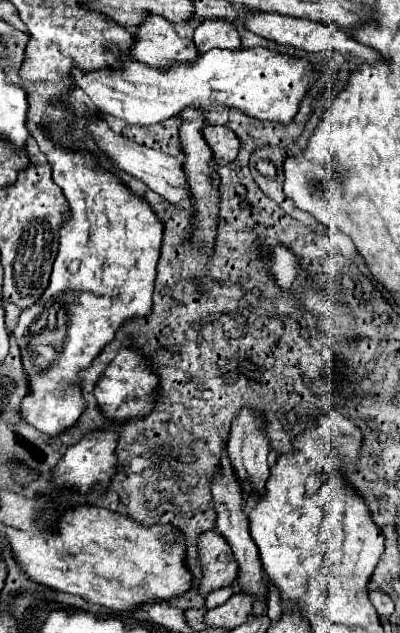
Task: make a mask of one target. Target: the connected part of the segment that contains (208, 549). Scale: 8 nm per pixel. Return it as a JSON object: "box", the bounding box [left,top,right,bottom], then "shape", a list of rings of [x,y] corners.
{"box":[198,530,238,596],"shape":[[[216,530],[202,532],[198,538],[200,564],[202,564],[202,584],[200,594],[208,596],[212,590],[228,586],[238,576],[238,562],[230,550],[230,544]]]}

